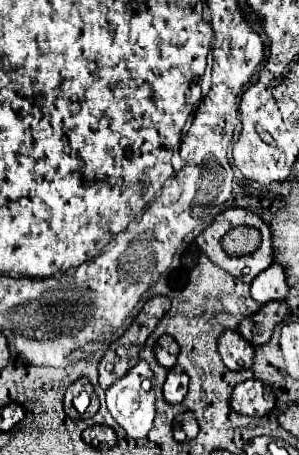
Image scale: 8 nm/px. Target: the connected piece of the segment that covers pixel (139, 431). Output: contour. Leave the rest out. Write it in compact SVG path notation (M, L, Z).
M138 361L130 375L124 375L106 391L106 405L116 423L132 439L144 439L154 421L154 393L142 389L142 381L152 377L148 363Z

